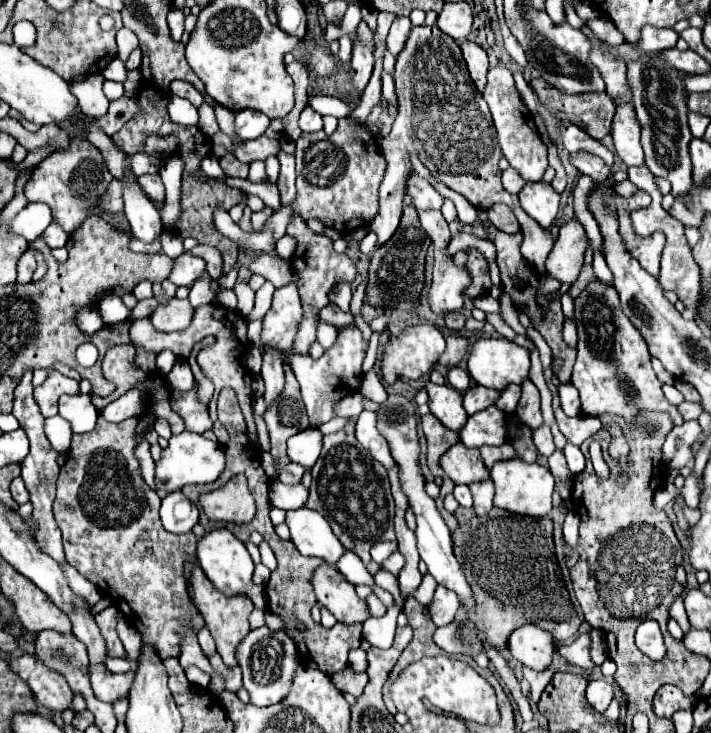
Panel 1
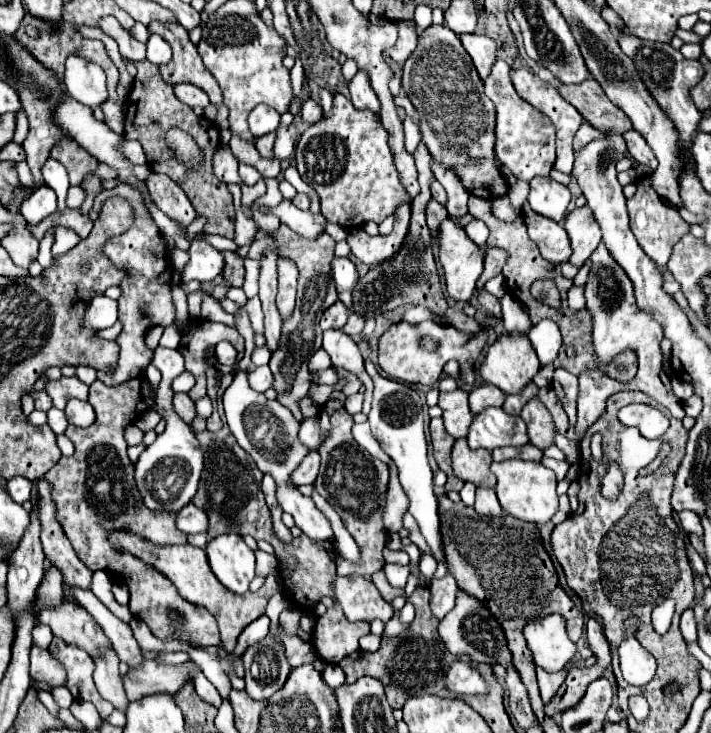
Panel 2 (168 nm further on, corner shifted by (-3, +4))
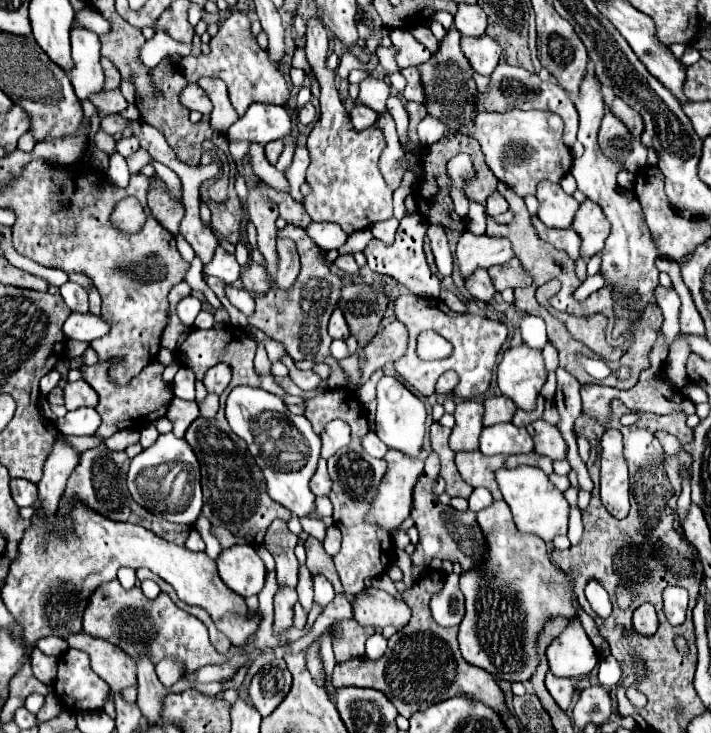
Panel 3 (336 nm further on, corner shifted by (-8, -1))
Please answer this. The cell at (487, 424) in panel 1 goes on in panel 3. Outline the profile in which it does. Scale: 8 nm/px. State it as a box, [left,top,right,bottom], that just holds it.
[478,422,534,456]

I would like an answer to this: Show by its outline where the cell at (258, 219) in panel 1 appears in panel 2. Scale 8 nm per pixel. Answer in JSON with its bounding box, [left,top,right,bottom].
[265,201,325,239]

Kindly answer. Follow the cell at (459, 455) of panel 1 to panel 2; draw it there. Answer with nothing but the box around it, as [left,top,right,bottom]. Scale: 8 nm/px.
[453,439,495,487]

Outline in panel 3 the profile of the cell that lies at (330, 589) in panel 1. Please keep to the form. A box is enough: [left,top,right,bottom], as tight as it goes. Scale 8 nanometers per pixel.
[352,586,410,628]

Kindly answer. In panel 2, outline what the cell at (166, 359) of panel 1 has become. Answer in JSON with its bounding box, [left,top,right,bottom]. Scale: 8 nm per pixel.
[135,347,203,513]

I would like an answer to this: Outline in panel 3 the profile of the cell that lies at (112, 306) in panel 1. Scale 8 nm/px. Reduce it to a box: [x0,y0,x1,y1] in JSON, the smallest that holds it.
[64,312,110,342]

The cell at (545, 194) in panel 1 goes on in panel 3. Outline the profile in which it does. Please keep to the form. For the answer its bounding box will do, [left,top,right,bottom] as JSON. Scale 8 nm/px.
[536,180,580,228]

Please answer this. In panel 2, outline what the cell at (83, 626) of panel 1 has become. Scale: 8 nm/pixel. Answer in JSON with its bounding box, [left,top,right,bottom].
[95,651,127,713]

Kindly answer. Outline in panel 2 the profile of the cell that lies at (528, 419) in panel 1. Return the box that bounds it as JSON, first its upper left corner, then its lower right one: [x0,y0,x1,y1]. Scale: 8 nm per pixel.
[521,399,555,449]

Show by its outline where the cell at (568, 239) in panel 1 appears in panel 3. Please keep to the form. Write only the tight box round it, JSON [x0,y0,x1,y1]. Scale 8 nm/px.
[572,200,610,260]

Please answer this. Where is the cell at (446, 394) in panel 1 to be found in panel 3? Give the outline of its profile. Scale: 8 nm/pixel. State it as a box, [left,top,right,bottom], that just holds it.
[450,400,482,452]

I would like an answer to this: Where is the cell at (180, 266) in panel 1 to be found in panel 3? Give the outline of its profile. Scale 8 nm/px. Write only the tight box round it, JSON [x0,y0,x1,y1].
[204,246,240,284]

